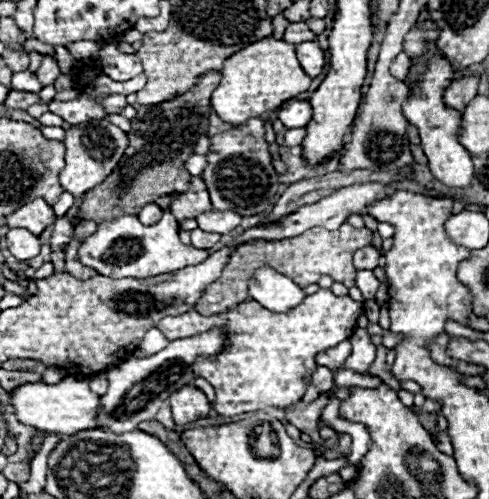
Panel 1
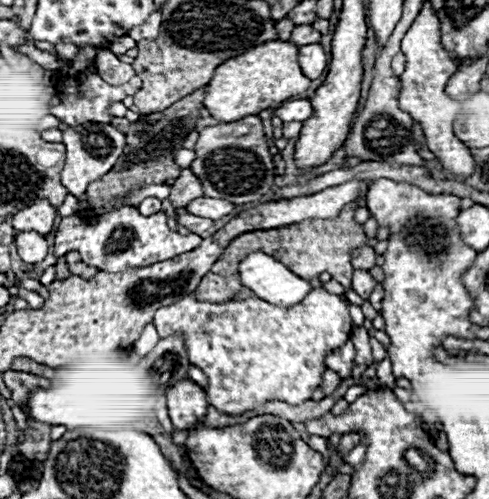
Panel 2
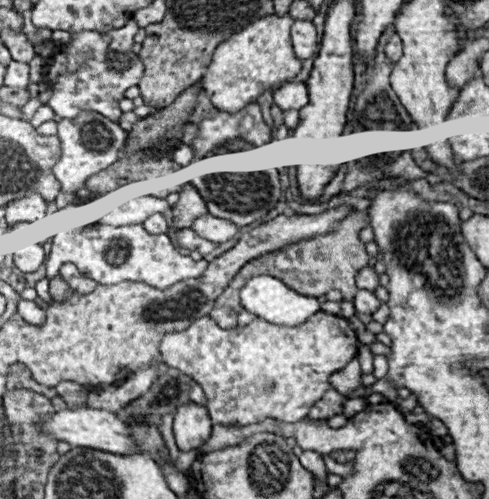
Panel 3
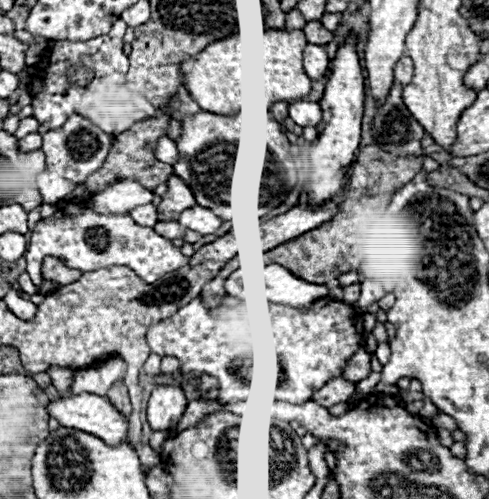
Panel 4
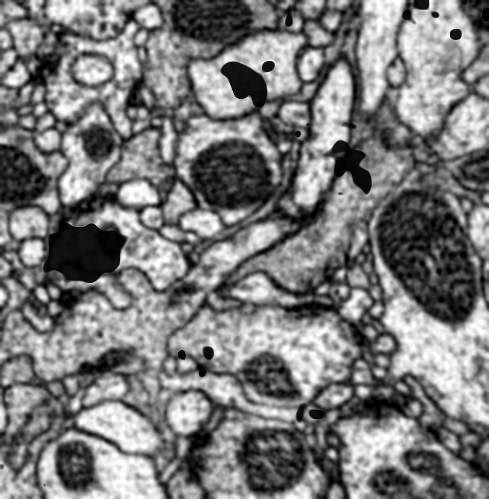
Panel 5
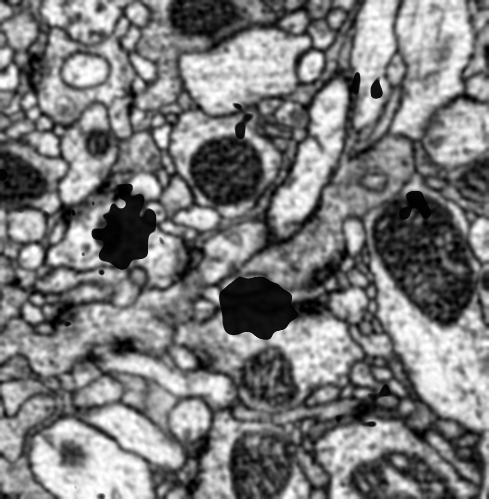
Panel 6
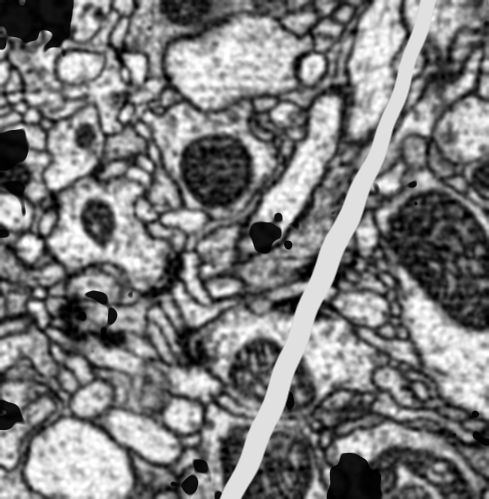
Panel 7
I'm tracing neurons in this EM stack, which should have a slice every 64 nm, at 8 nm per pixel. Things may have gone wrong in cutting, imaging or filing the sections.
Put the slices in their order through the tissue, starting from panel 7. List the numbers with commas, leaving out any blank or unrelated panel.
7, 6, 5, 4, 3, 2, 1

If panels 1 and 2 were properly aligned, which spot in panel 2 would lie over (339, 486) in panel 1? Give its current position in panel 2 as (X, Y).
(348, 486)

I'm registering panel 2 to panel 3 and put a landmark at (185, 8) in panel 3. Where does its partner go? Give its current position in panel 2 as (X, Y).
(179, 26)

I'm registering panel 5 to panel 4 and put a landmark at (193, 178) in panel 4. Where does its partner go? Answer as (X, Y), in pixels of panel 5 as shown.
(199, 181)

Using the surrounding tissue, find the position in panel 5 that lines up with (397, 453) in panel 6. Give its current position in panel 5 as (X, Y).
(412, 453)

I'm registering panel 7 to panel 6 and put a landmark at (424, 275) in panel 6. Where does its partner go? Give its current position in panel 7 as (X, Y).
(456, 282)

